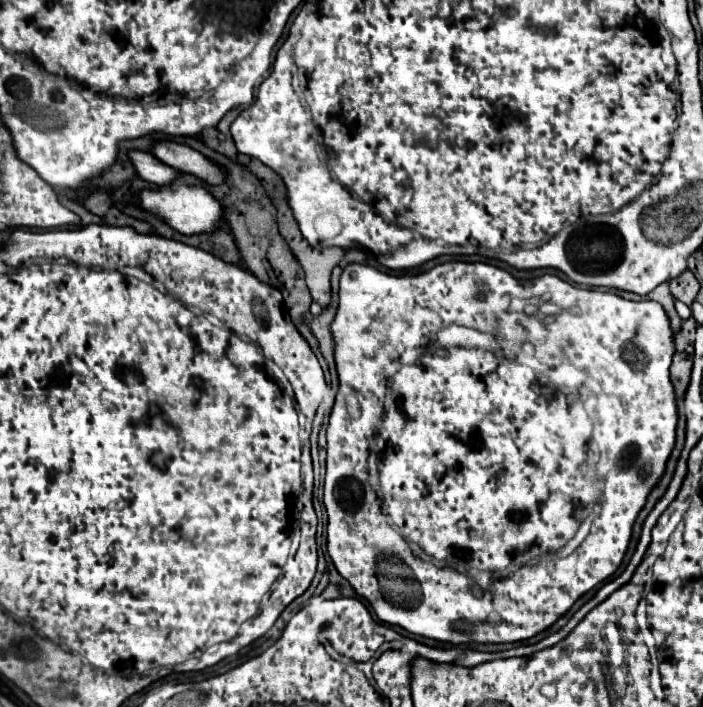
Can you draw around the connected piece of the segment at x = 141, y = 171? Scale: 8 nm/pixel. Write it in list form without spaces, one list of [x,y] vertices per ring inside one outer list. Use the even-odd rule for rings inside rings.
[[[131,152],[129,154],[133,164],[135,164],[135,170],[137,174],[151,182],[151,184],[157,184],[157,186],[169,186],[175,178],[179,178],[179,170],[163,164],[161,160],[157,160],[153,154],[147,154],[147,152]]]

